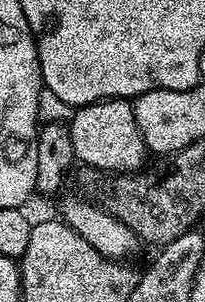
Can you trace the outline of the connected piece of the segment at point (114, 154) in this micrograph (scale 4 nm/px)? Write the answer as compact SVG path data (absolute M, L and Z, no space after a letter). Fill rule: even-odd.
M113 97L95 101L91 105L76 108L72 113L75 114L69 120L69 128L76 162L101 169L108 175L134 173L144 168L149 150L141 139L141 131L137 131L137 119L133 115L130 100Z

